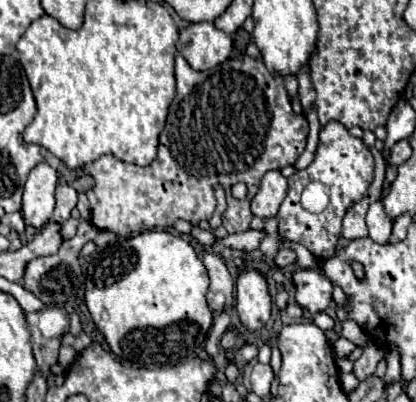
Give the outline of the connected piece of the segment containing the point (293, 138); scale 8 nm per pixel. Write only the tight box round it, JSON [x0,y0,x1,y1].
[83,54,309,236]

